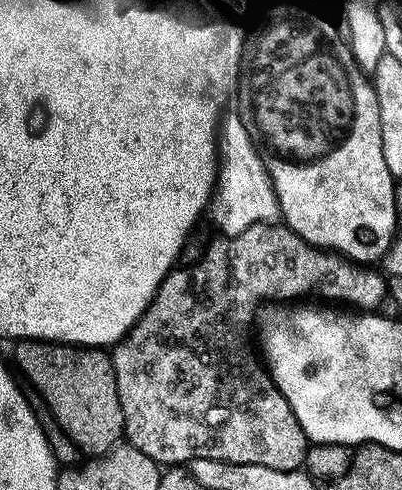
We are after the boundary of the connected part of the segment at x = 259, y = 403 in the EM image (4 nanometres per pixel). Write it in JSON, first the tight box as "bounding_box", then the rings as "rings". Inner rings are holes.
{"bounding_box":[111,222,386,470],"rings":[[[267,222],[255,224],[234,238],[217,236],[206,245],[198,262],[181,269],[185,270],[170,270],[149,301],[149,307],[111,350],[125,421],[124,441],[158,464],[210,458],[231,464],[263,464],[280,470],[302,469],[310,439],[305,437],[299,420],[295,420],[295,412],[291,412],[291,404],[287,404],[283,392],[273,383],[262,359],[253,355],[249,343],[249,325],[252,322],[254,325],[259,310],[257,302],[264,298],[299,300],[303,294],[317,290],[321,297],[318,299],[326,303],[348,304],[361,312],[373,312],[381,301],[386,301],[386,275],[368,265],[350,262],[332,250],[310,246],[284,224]]]}

